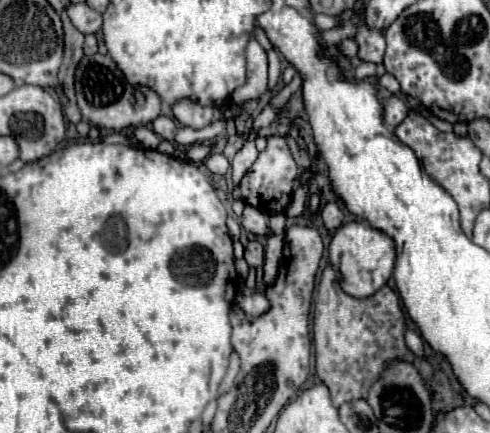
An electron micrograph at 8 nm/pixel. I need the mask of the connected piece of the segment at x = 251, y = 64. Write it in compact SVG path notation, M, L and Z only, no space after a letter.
M256 39L248 43L246 59L248 59L248 81L234 91L232 101L236 105L260 99L268 91L268 57Z

